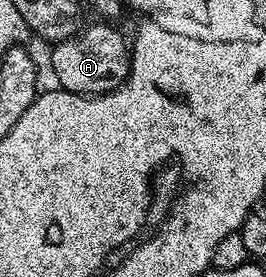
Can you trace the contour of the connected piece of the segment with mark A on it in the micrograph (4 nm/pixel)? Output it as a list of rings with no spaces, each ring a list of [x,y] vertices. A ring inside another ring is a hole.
[[[95,21],[91,27],[83,26],[77,34],[53,44],[54,52],[50,55],[50,67],[54,70],[54,79],[63,91],[71,91],[74,95],[107,95],[126,81],[130,72],[131,44],[117,31],[117,26],[106,21]]]

